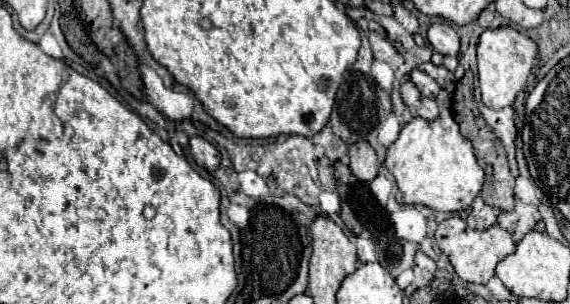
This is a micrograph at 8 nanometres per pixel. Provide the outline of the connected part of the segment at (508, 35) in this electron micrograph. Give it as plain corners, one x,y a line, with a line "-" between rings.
511,27
489,29
481,35
477,45
477,61
479,61
479,89
483,103
491,109
503,109
515,103
519,91
525,89
527,77
533,67
537,45
523,33

